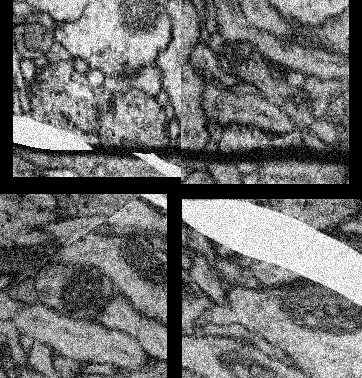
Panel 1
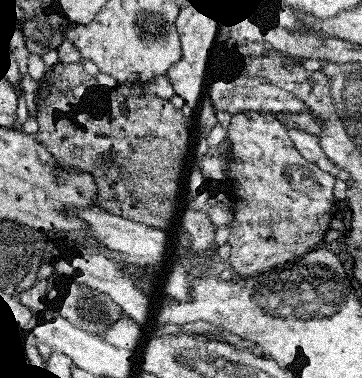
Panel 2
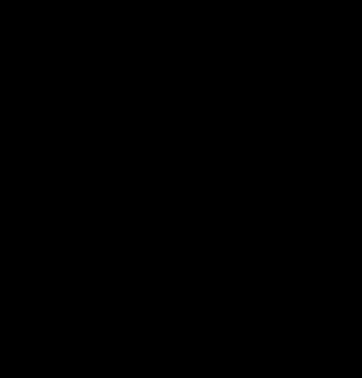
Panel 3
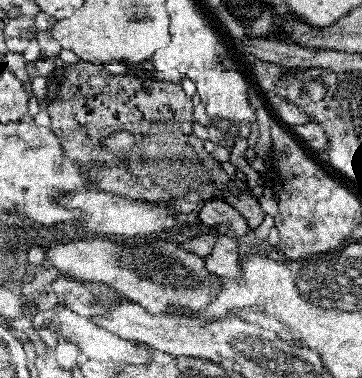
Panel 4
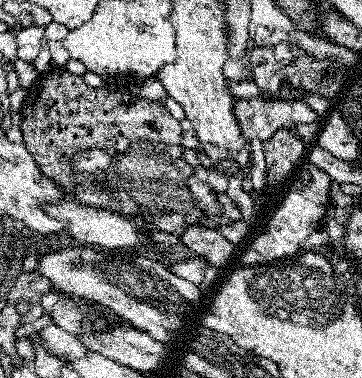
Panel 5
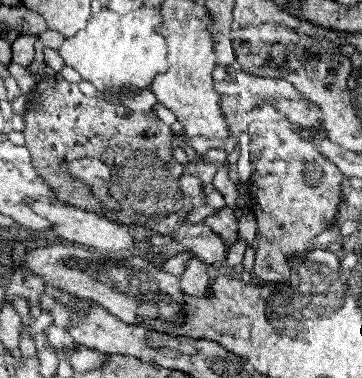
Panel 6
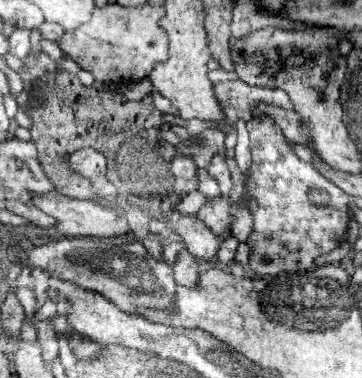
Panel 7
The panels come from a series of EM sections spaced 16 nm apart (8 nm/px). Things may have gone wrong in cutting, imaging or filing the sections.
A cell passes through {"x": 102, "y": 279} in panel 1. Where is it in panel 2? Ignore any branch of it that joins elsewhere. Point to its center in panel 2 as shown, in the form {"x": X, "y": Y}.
{"x": 87, "y": 312}

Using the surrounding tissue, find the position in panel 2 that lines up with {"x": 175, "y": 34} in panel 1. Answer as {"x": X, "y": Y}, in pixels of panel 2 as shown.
{"x": 186, "y": 50}

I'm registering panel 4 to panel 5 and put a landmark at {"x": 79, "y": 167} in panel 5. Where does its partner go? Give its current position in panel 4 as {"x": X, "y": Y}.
{"x": 104, "y": 149}

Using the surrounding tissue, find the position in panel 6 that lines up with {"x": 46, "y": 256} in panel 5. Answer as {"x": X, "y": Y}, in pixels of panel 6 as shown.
{"x": 35, "y": 253}

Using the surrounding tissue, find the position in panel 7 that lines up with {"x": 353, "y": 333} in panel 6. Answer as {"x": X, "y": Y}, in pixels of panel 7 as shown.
{"x": 357, "y": 346}

